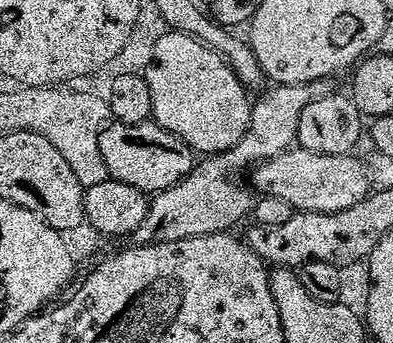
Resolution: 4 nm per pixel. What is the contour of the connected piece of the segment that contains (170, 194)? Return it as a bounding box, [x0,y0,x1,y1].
[134,85,318,246]

